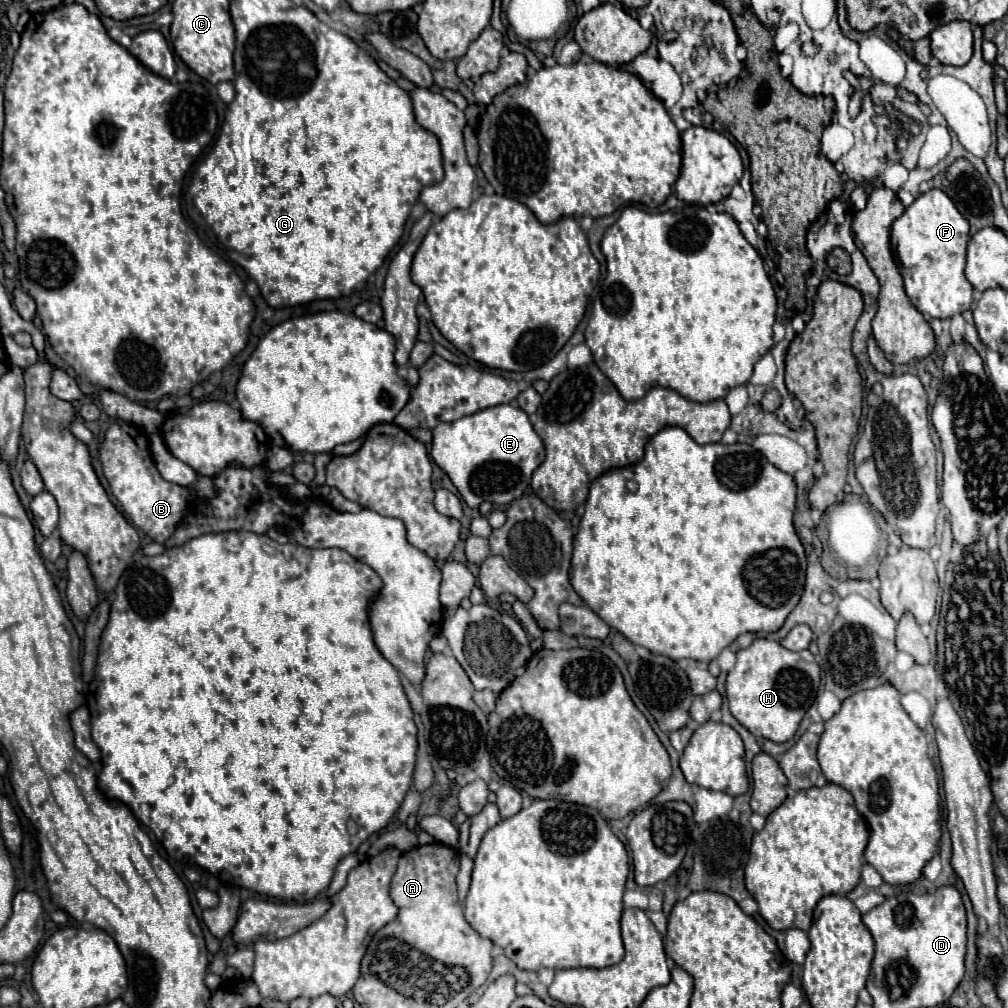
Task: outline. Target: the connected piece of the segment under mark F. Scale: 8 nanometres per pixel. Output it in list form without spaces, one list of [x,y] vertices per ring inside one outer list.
[[[930,189],[928,193],[920,195],[892,223],[890,237],[896,241],[906,293],[920,313],[936,319],[948,319],[970,309],[974,287],[964,277],[970,225],[948,195],[944,195],[944,191]]]

